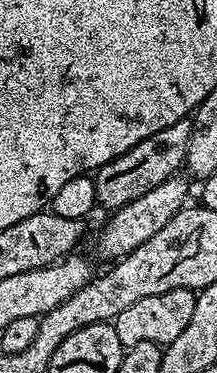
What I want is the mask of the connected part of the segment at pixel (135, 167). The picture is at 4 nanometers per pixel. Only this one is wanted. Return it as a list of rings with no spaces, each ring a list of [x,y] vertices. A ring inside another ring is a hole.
[[[190,117],[177,120],[177,124],[169,124],[169,128],[153,132],[153,136],[129,148],[129,152],[117,156],[117,160],[94,171],[98,205],[104,206],[107,212],[117,211],[122,206],[128,206],[133,200],[137,200],[137,196],[145,196],[149,188],[157,188],[157,184],[176,177],[184,169],[187,161],[189,140],[193,136],[194,127],[195,123]]]

